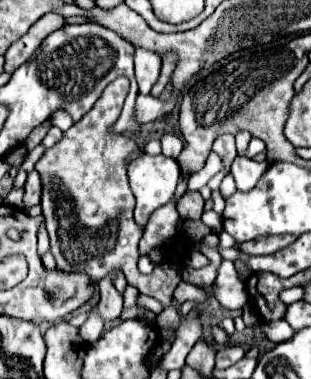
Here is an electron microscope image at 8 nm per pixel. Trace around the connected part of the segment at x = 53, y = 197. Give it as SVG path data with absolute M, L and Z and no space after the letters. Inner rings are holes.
M126 77L114 79L104 89L104 93L96 101L96 105L76 125L72 125L68 131L64 131L62 139L54 147L46 149L46 153L38 159L36 171L42 177L42 203L40 205L42 205L42 213L46 217L46 229L50 235L50 251L56 259L56 269L66 271L66 273L82 271L94 283L102 281L112 269L122 269L128 283L132 283L139 293L154 297L166 307L166 310L156 317L156 324L170 331L175 331L182 320L182 315L171 305L171 301L173 292L182 279L182 268L179 265L166 262L155 266L153 275L144 275L136 267L138 259L134 259L134 257L138 257L138 241L142 237L142 231L140 231L140 225L136 225L133 215L136 201L134 201L130 185L128 185L128 177L126 177L126 167L128 167L126 157L138 145L124 135L110 135L108 133L110 125L116 123L116 119L122 111L126 95L128 95L128 79Z

